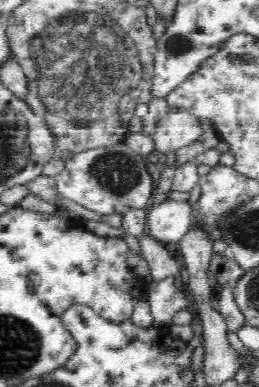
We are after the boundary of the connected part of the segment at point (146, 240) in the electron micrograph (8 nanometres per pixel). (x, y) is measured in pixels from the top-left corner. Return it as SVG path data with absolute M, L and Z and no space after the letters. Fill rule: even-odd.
M146 230L141 236L137 236L141 255L149 263L154 282L163 282L165 278L173 278L180 272L179 264L175 262L166 244L151 236Z

